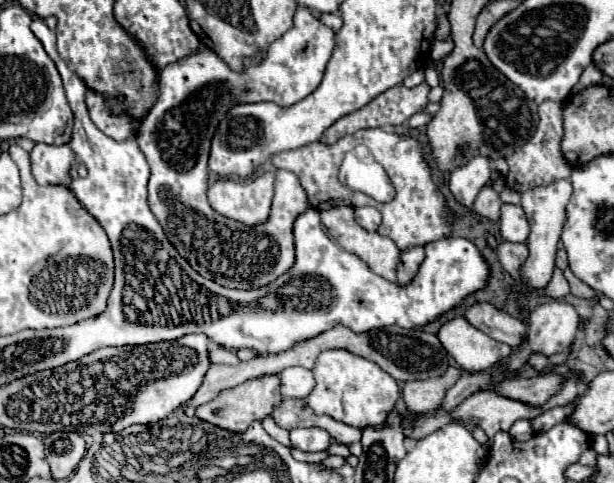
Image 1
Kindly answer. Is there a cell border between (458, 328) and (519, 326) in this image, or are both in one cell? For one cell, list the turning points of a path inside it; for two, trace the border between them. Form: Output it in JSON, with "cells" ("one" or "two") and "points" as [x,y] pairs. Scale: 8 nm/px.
{"cells":"two","points":[[464,317],[479,331],[483,331],[489,337],[510,345],[512,348]]}

